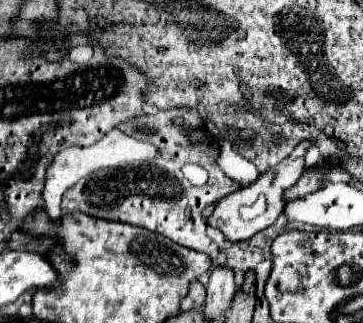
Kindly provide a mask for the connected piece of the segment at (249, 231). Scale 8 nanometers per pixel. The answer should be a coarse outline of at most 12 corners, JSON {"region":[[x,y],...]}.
{"region":[[313,142],[213,204],[207,224],[229,242],[271,226]]}

